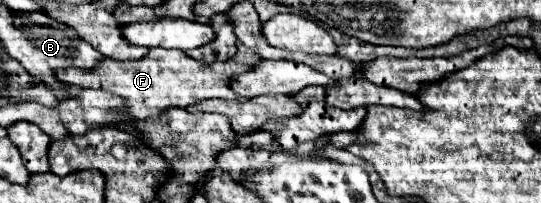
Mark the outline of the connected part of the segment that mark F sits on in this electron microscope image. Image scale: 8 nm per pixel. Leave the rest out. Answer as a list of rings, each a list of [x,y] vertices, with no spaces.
[[[149,48],[147,56],[131,62],[115,62],[115,60],[99,60],[91,70],[83,68],[61,68],[65,76],[57,76],[59,82],[81,86],[81,88],[103,88],[113,92],[125,100],[125,112],[131,118],[143,120],[145,108],[147,110],[163,110],[169,106],[189,106],[205,98],[237,98],[229,90],[229,80],[235,74],[249,70],[245,64],[235,64],[233,60],[227,62],[213,62],[201,64],[195,58],[189,58],[181,50],[165,50],[165,48]]]

